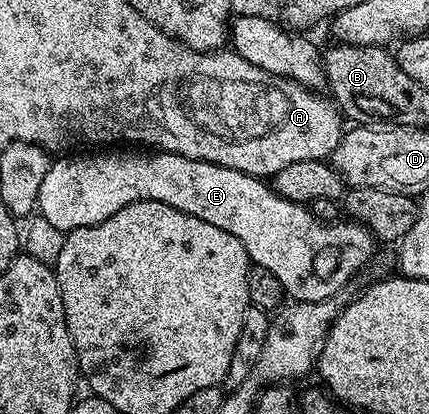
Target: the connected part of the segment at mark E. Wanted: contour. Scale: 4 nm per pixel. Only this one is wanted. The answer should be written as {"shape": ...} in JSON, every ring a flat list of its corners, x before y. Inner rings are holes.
{"shape":[[100,149,97,155,68,153,49,162,46,177,42,177,42,189,38,189,36,205,38,213,46,217,54,229,67,233,79,227,98,225,134,201,162,201,182,213,210,221,210,225,218,225,218,229,226,229,226,233,234,233,234,237,242,241,249,260,262,265,262,269,270,269,270,273,278,277,285,296,297,303,317,303,341,294,345,290,343,287,355,277,356,271,362,270,372,259,374,240,361,223,321,221,305,204,283,199,263,178,226,169,222,165,187,159,171,151,149,153,144,149,116,150,120,149]]}

